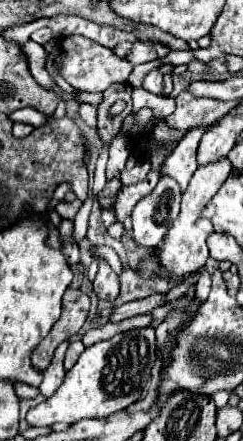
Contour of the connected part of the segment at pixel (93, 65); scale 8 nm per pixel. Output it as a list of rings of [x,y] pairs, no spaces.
[[[69,35],[57,39],[57,49],[63,55],[63,63],[59,67],[59,75],[73,85],[77,91],[89,91],[89,93],[103,93],[113,83],[127,83],[127,77],[131,75],[133,67],[127,59],[117,57],[113,49],[99,45],[93,39],[87,39],[83,35]]]

